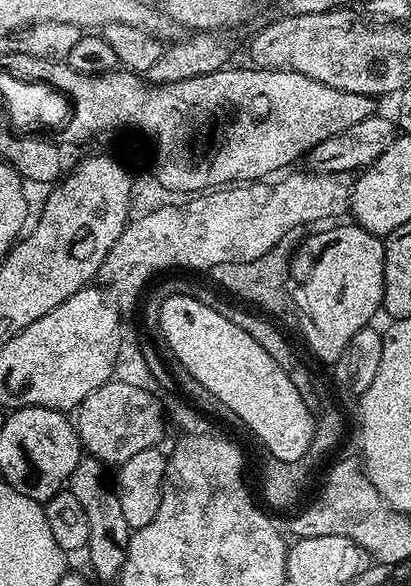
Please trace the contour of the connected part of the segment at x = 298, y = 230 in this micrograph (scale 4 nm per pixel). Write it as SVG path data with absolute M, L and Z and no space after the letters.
M298 225L297 227L292 227L290 231L285 231L285 235L281 235L277 247L265 251L265 255L261 255L261 259L249 259L245 263L217 263L209 271L209 277L212 277L210 280L224 294L262 311L268 318L274 319L279 323L291 321L294 317L297 317L295 298L293 296L291 256L293 258L296 256L299 246L303 244L308 233L308 226Z

